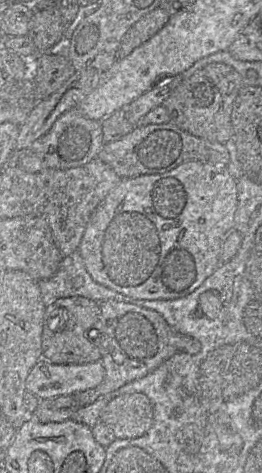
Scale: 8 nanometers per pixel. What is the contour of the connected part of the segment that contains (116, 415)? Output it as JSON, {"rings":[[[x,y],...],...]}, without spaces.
{"rings":[[[144,393],[122,394],[112,398],[100,413],[104,423],[117,439],[144,435],[152,426],[153,406]]]}

